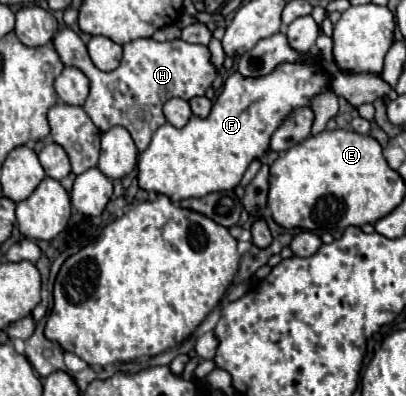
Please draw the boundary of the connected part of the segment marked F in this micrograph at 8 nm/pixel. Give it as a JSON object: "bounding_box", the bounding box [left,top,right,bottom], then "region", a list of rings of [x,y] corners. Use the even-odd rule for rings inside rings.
{"bounding_box":[139,64,329,204],"region":[[[281,64],[263,78],[231,74],[205,120],[191,116],[181,130],[163,124],[153,134],[149,148],[139,154],[139,188],[165,194],[175,204],[185,198],[207,196],[209,192],[233,190],[241,182],[249,162],[269,150],[269,138],[281,120],[291,110],[309,106],[309,100],[327,88],[329,74],[321,66],[311,64]]]}

